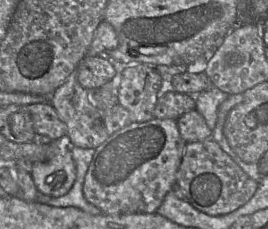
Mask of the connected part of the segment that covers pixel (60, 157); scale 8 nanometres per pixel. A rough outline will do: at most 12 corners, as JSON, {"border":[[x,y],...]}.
{"border":[[48,142],[30,174],[39,192],[61,197],[76,178],[72,146]]}

